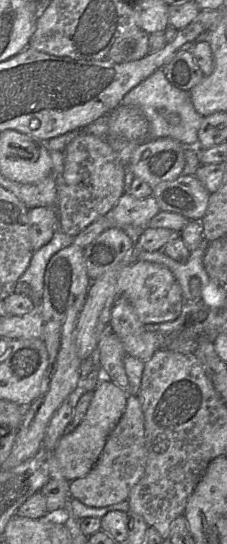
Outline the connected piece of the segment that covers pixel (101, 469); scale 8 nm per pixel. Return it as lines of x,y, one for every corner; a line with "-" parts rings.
129,394
125,411
110,433
97,462
84,477
70,481
70,496
92,507
105,507
127,500
133,486
144,474
147,461
144,413
137,394

